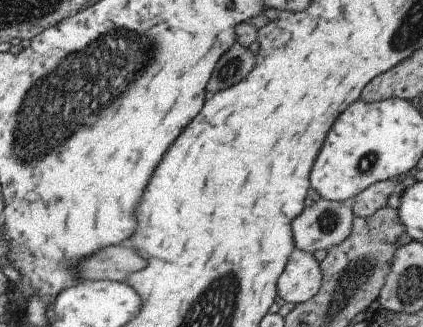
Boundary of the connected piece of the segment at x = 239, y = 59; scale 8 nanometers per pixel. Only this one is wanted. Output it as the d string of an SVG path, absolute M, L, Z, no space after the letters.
M237 43L231 45L231 49L221 55L221 59L217 61L217 65L213 69L211 79L207 81L205 99L209 99L209 95L215 95L217 91L241 81L241 77L245 77L245 73L249 73L253 65L255 65L255 57L245 47L241 47Z

